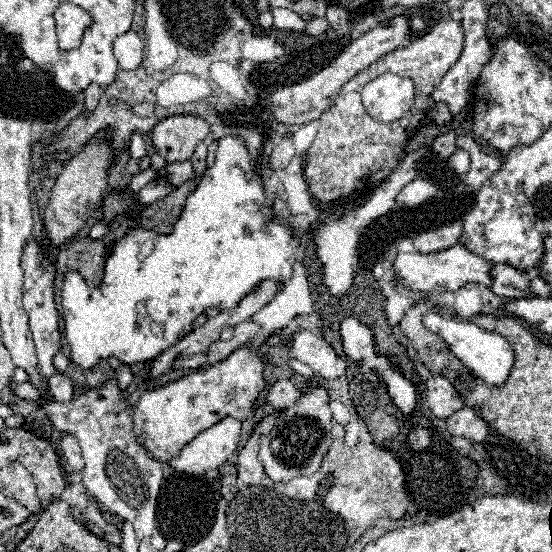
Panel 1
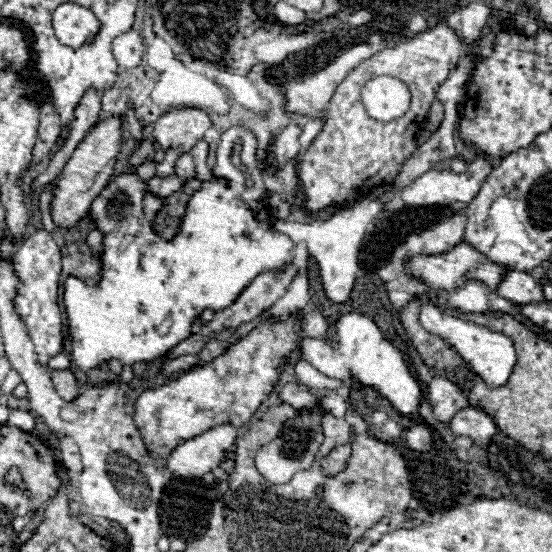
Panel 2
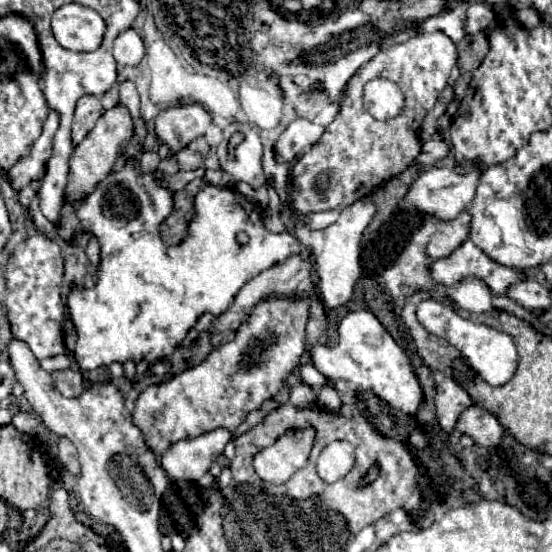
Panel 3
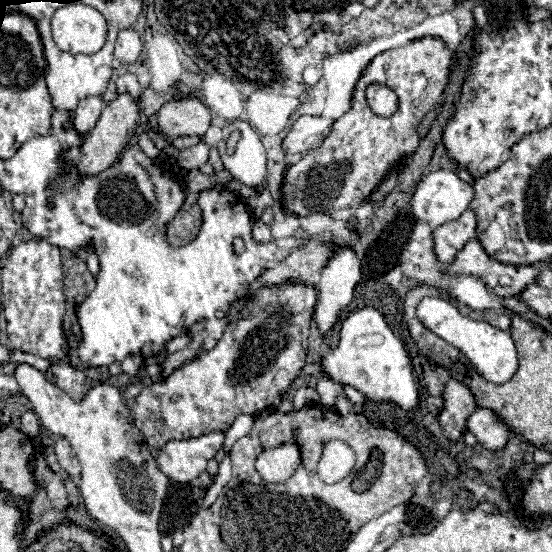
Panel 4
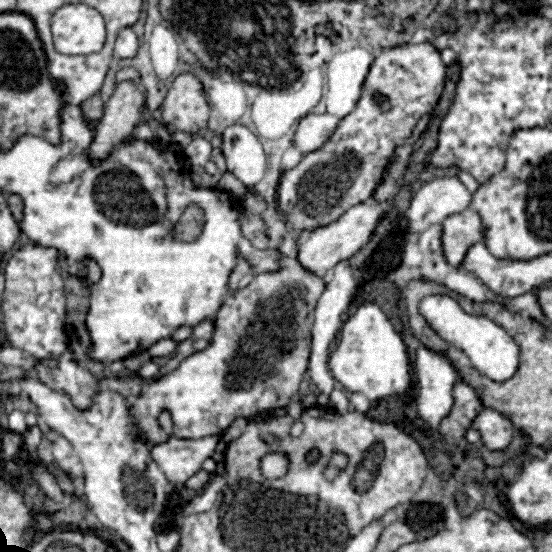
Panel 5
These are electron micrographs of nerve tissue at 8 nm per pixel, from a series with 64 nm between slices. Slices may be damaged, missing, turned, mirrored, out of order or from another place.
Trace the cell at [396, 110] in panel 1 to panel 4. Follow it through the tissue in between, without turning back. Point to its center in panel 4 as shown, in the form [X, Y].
[383, 101]

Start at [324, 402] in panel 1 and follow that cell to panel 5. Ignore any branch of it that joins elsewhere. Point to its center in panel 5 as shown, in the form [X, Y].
[275, 465]

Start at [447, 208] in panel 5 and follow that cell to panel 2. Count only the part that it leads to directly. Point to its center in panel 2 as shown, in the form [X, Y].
[438, 187]

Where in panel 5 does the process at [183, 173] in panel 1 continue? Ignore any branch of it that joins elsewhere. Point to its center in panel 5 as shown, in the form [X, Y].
[198, 154]

